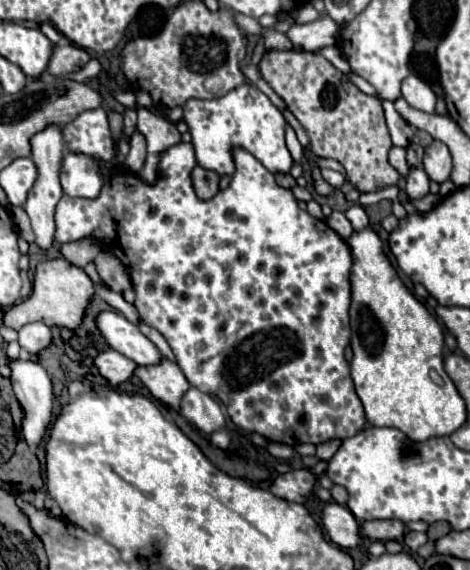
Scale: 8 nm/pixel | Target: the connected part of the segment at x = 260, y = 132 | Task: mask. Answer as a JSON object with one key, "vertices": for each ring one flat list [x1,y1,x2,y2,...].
{"vertices":[[243,84,215,100,189,100,183,106,183,120,193,136,193,148,197,164,205,170,213,170,219,176,233,174,233,160,227,146,243,146,249,150,271,174,287,174,293,166,293,158,285,144,285,126,281,110,255,86]]}

